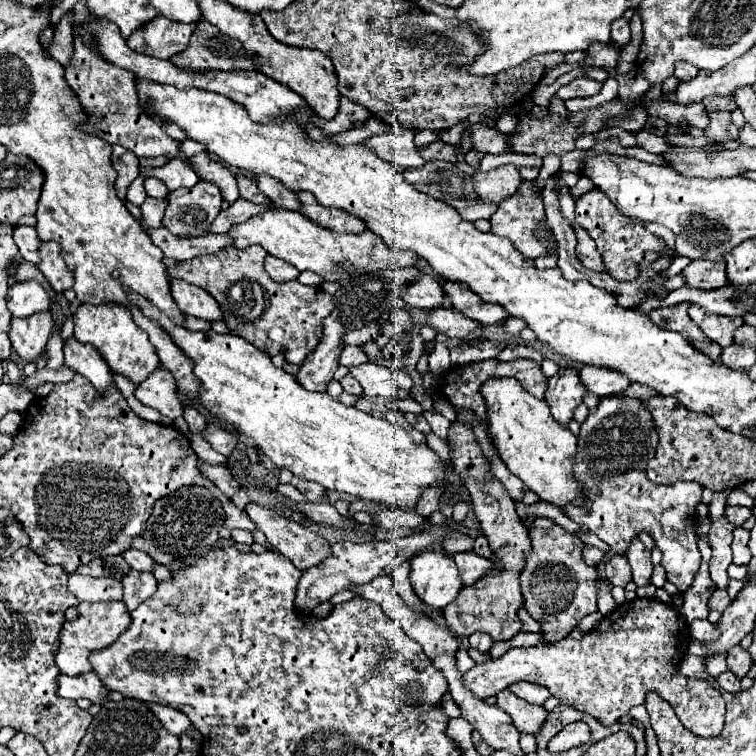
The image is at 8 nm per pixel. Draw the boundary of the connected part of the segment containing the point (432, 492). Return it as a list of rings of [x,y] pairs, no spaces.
[[[422,488],[422,500],[418,500],[418,508],[414,508],[414,512],[428,518],[434,510],[440,508],[440,498],[442,492],[438,492],[438,488]]]

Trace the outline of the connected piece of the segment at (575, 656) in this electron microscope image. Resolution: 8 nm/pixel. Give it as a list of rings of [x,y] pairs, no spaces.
[[[636,598],[636,600],[624,602],[610,616],[604,616],[600,620],[600,624],[592,632],[588,632],[582,640],[572,640],[566,636],[566,640],[560,640],[554,644],[540,644],[540,646],[532,646],[532,648],[510,648],[498,660],[494,658],[488,664],[480,664],[480,666],[474,666],[472,670],[468,670],[464,674],[464,684],[474,696],[484,698],[484,696],[494,696],[494,692],[504,690],[520,680],[536,682],[536,684],[546,686],[550,690],[550,694],[556,696],[562,704],[574,706],[580,712],[594,716],[604,726],[618,722],[618,718],[622,714],[626,714],[630,710],[630,706],[644,704],[646,690],[656,690],[664,700],[670,702],[670,706],[676,710],[676,716],[680,718],[680,722],[690,722],[690,732],[694,732],[698,736],[706,736],[706,738],[718,736],[724,726],[724,706],[726,706],[724,698],[706,680],[686,678],[686,676],[678,674],[678,664],[684,658],[686,648],[690,644],[690,632],[688,632],[688,624],[682,618],[682,614],[674,612],[674,610],[678,610],[678,608],[662,604],[654,598],[652,600]]]

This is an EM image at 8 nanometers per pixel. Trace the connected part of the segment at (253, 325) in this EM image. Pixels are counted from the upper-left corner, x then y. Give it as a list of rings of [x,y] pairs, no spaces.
[[[250,246],[244,250],[226,248],[226,252],[216,252],[214,256],[196,256],[194,260],[184,260],[178,264],[168,266],[168,274],[174,278],[182,278],[190,284],[196,284],[210,292],[216,302],[222,308],[224,322],[230,328],[232,334],[238,334],[252,342],[256,348],[264,350],[270,356],[284,354],[288,362],[302,364],[304,358],[316,348],[316,344],[322,338],[322,320],[332,312],[332,296],[322,292],[322,288],[304,286],[298,280],[292,282],[274,282],[264,270],[264,248],[262,246]]]

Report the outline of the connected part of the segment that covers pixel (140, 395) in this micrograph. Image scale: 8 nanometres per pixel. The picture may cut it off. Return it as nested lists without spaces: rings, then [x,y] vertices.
[[[156,368],[142,384],[138,384],[134,396],[142,404],[158,410],[160,414],[164,414],[172,420],[176,420],[178,416],[184,414],[182,404],[178,404],[174,376],[164,368]]]

